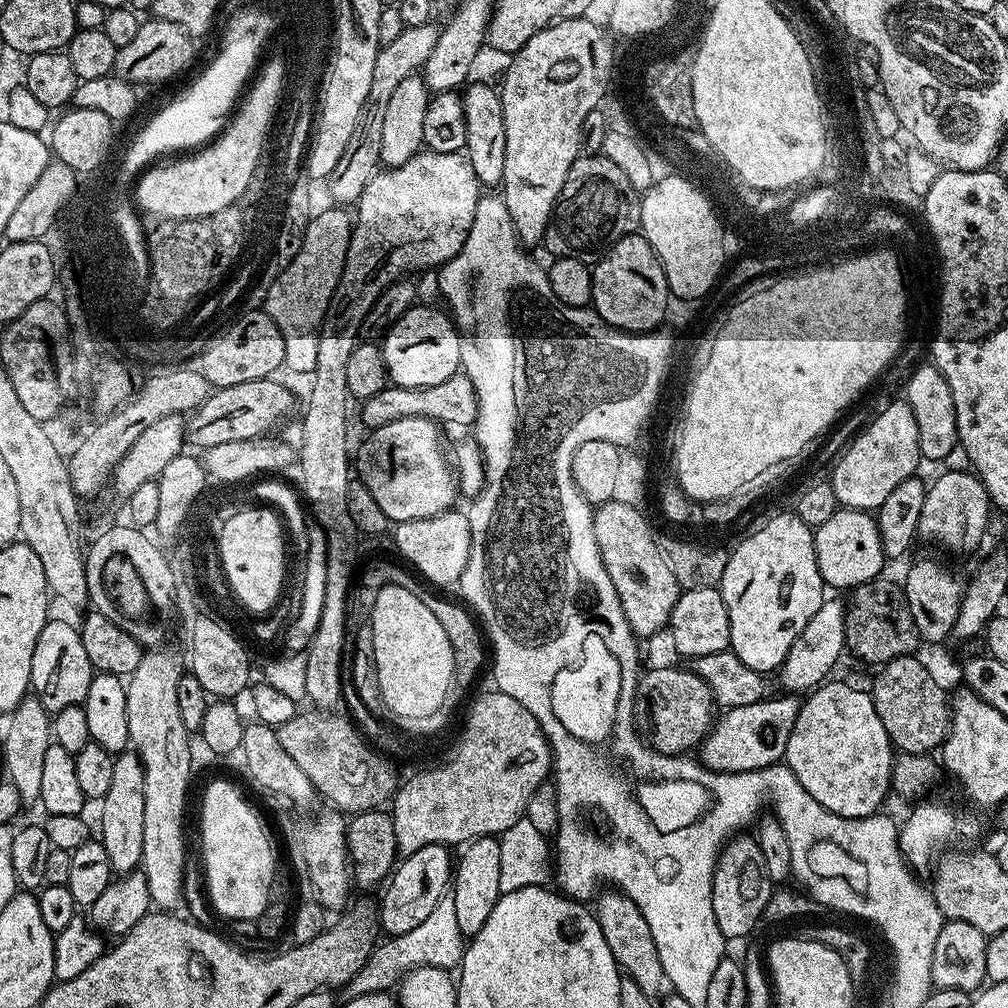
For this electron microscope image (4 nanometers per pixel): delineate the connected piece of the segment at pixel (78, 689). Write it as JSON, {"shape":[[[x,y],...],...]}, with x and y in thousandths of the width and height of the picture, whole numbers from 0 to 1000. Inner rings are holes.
{"shape":[[[49,614],[42,621],[42,629],[38,629],[38,641],[34,641],[30,683],[35,693],[40,694],[50,708],[65,704],[65,700],[82,698],[92,670],[93,664],[89,652],[85,650],[85,641],[81,641],[78,622],[63,615]]]}

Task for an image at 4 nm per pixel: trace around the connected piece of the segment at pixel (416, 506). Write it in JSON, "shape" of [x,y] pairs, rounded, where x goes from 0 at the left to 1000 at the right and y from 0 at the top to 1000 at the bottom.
{"shape":[[[404,413],[395,415],[395,419],[387,419],[378,425],[370,425],[364,430],[357,449],[352,449],[351,464],[355,467],[356,476],[361,479],[363,486],[379,502],[379,510],[383,510],[386,517],[414,516],[427,514],[437,508],[443,508],[454,496],[454,477],[452,469],[446,463],[446,456],[440,453],[440,440],[437,438],[438,422],[432,417],[419,413]]]}

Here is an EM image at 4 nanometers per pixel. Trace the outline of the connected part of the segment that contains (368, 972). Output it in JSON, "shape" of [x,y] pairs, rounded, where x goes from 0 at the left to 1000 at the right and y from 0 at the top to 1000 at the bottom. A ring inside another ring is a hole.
{"shape":[[[447,883],[440,885],[435,899],[431,899],[431,904],[417,918],[411,919],[411,923],[403,923],[403,927],[382,934],[382,937],[381,934],[374,936],[367,950],[363,950],[359,962],[355,962],[355,966],[351,966],[351,970],[347,970],[347,974],[336,981],[338,993],[392,981],[395,973],[412,960],[455,961],[456,951],[460,949],[462,931],[454,923],[454,907],[450,907],[450,887]]]}

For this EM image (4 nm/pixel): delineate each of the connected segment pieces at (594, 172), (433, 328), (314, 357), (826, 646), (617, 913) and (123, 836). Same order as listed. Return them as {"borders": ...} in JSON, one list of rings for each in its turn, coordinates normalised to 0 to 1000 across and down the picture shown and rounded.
{"borders":[[[[576,153],[569,161],[569,165],[565,165],[562,173],[562,181],[552,197],[552,203],[548,205],[548,219],[544,221],[544,226],[540,229],[538,246],[541,246],[546,252],[545,255],[548,256],[561,254],[583,260],[602,250],[617,235],[628,233],[634,225],[635,198],[622,179],[620,171],[601,155]]],[[[410,304],[380,330],[381,358],[388,380],[404,385],[435,383],[435,379],[442,379],[442,375],[457,368],[456,333],[451,325],[453,322],[449,314],[443,309],[440,310],[433,306]]],[[[325,204],[322,210],[316,211],[314,209],[309,215],[306,226],[303,228],[303,236],[300,240],[299,248],[296,249],[296,254],[284,264],[270,282],[265,283],[266,295],[263,296],[260,306],[276,323],[276,327],[280,331],[282,365],[285,368],[309,371],[312,367],[312,359],[315,359],[315,329],[317,327],[317,320],[321,314],[321,309],[325,306],[327,296],[337,279],[337,273],[343,260],[343,248],[347,244],[347,236],[349,235],[351,218],[346,211],[344,214],[341,210],[344,209],[337,204]]],[[[818,594],[817,600],[804,613],[800,625],[788,633],[788,641],[784,641],[784,649],[772,664],[774,679],[779,688],[801,688],[808,683],[813,683],[826,670],[825,662],[833,655],[833,650],[839,647],[839,617],[837,608],[839,599],[836,594]]],[[[606,883],[599,885],[589,896],[589,908],[593,919],[597,923],[597,931],[601,931],[601,938],[605,938],[605,946],[609,946],[611,957],[615,959],[616,965],[624,968],[637,981],[637,986],[641,986],[647,992],[654,993],[664,987],[665,977],[661,962],[657,962],[657,950],[653,950],[653,938],[649,938],[649,927],[645,927],[645,918],[641,911],[637,911],[637,903],[633,903],[631,896],[625,892],[620,885]]],[[[124,744],[113,753],[113,769],[105,792],[98,795],[99,826],[97,832],[109,851],[112,866],[126,867],[140,860],[141,819],[145,813],[145,772],[141,756],[134,745]]]]}

